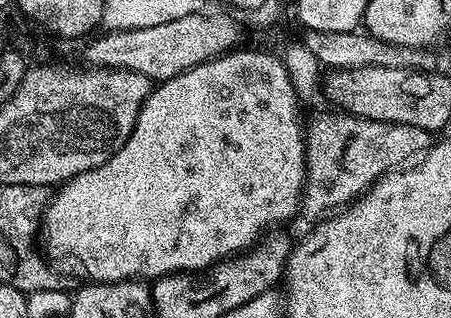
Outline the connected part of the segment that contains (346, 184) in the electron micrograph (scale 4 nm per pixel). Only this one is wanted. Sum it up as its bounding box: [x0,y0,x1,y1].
[300,112,432,220]

